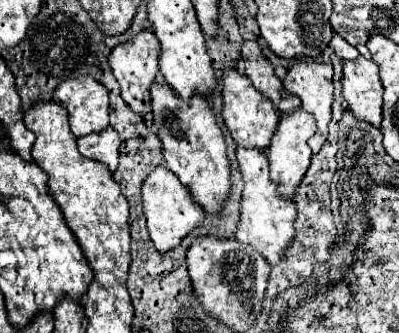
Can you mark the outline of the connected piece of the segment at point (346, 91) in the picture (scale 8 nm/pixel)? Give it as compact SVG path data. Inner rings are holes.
M359 56L357 60L343 62L343 98L353 116L375 128L381 128L381 94L383 86L379 82L379 68Z

